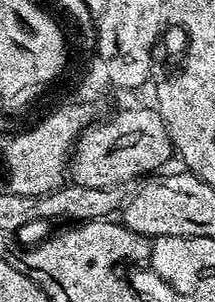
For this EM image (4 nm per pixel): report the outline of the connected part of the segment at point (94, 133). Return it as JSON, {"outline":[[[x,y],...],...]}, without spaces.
{"outline":[[[156,109],[121,110],[114,118],[100,122],[77,139],[71,155],[71,178],[78,186],[121,188],[126,185],[124,182],[136,183],[160,171],[160,166],[174,157],[173,141]]]}

